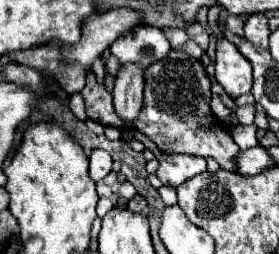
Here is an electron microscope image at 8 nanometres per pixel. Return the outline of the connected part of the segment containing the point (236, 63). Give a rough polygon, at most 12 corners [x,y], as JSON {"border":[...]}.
{"border":[[225,38],[215,78],[233,96],[251,92],[251,64]]}

